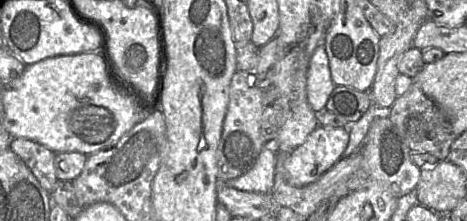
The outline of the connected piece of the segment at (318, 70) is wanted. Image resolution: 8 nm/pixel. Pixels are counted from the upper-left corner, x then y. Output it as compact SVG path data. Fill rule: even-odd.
M319 44L310 58L306 81L307 100L315 113L325 110L327 100L335 86L325 46Z

